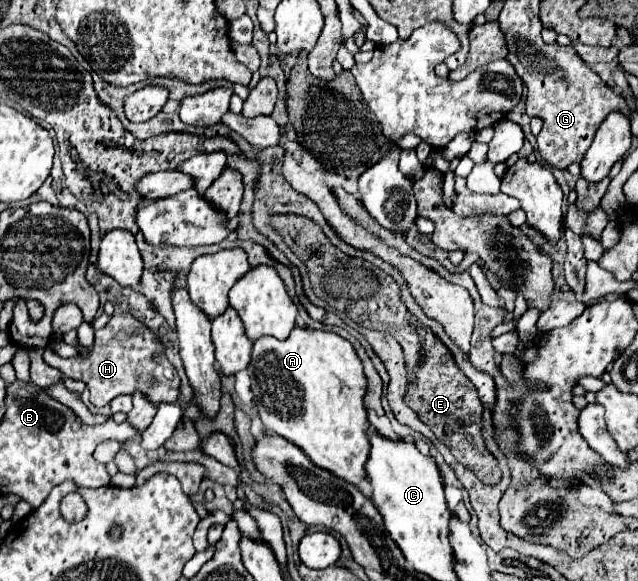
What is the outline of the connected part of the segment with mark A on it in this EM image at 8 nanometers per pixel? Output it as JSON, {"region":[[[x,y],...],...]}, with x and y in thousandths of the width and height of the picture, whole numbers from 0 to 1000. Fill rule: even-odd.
{"region":[[[461,563],[451,583],[408,580],[389,628],[408,721],[426,745],[467,766],[492,800],[555,835],[574,821],[577,721],[571,704],[574,649],[552,590],[520,570]]]}

